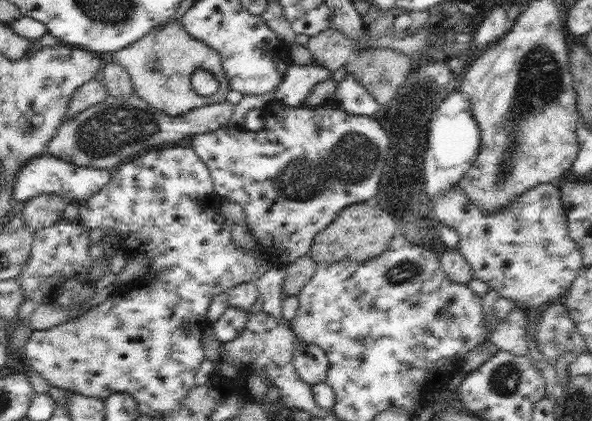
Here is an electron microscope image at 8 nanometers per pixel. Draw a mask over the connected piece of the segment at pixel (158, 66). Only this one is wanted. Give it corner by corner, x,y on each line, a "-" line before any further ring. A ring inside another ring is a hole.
177,20
161,24
137,42
115,51
112,60
129,73
134,92
139,97
153,109
171,116
184,115
193,109
221,102
227,98
230,90
219,53
207,43
191,36
183,23
-
199,68
209,71
219,81
217,92
210,97
202,97
191,86
191,76

